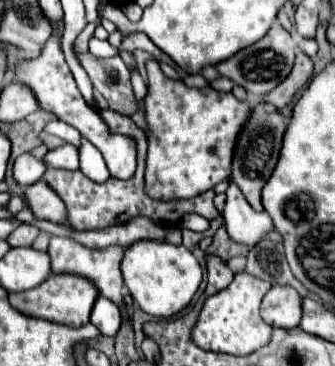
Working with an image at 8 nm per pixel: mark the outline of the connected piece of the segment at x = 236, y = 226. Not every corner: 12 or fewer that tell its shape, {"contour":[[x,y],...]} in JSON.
{"contour":[[235,183],[223,219],[231,241],[247,247],[275,229],[255,211]]}

